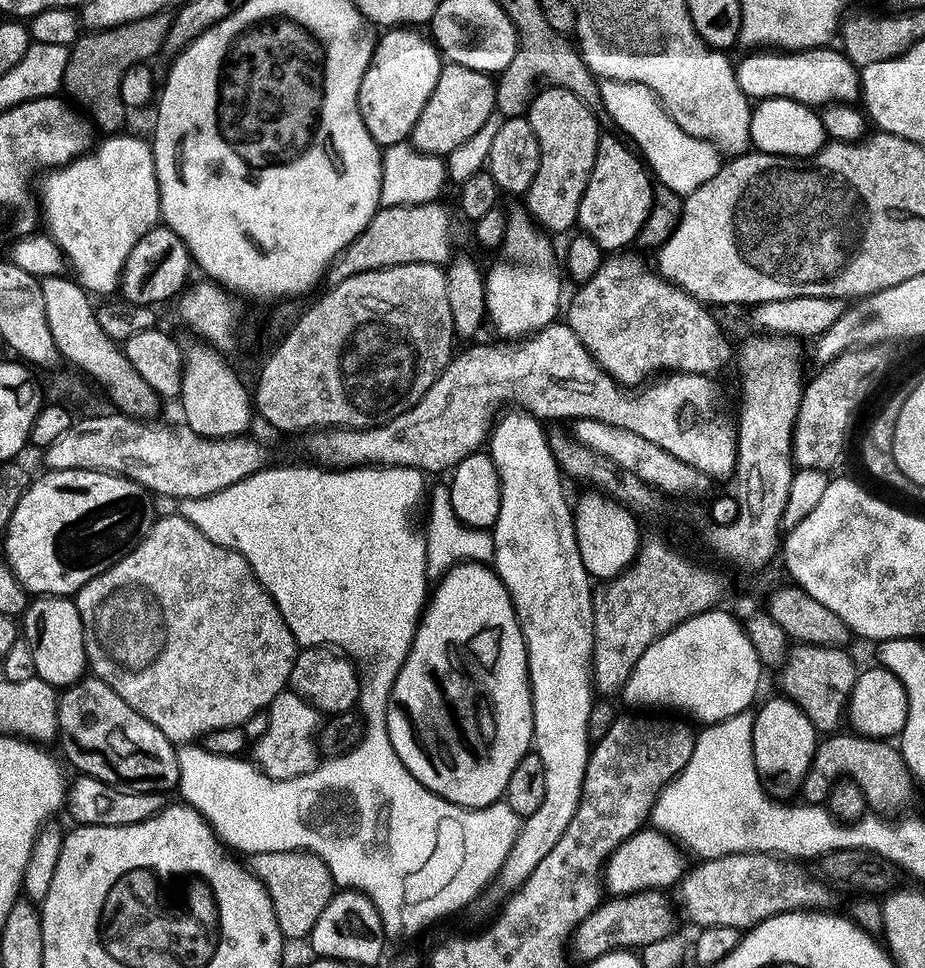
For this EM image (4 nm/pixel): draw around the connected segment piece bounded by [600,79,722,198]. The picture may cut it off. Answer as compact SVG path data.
M605 79L600 84L600 99L603 111L612 115L613 122L621 128L619 131L635 145L639 155L646 161L651 175L659 183L677 192L681 198L698 190L702 182L714 178L714 174L720 169L722 156L715 146L707 140L699 140L686 134L682 126L672 121L663 104L645 84Z

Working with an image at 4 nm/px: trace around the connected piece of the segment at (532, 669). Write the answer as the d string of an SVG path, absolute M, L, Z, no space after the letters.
M508 410L497 419L490 437L490 455L494 466L498 470L498 478L500 479L500 513L494 527L491 529L494 546L496 547L494 571L510 594L512 605L516 611L516 617L520 619L520 629L524 635L524 644L528 648L528 682L532 685L532 735L534 737L534 752L535 755L542 758L542 766L546 770L546 798L542 798L542 806L538 806L538 810L534 810L534 814L523 817L520 832L516 835L516 841L510 850L510 854L506 856L506 862L500 867L500 872L497 874L495 880L486 889L486 896L489 896L492 900L497 900L497 902L503 901L505 898L511 896L517 888L521 888L526 882L526 878L530 878L530 874L534 874L538 862L542 862L542 858L546 858L546 854L550 854L550 850L554 850L554 845L557 844L558 838L562 838L562 834L566 834L566 826L570 826L570 818L574 818L574 810L578 810L578 806L580 805L582 786L586 778L586 766L588 765L588 754L590 751L590 740L588 744L588 719L592 716L592 696L594 697L594 685L592 682L592 598L594 587L592 588L593 581L588 575L586 566L582 562L582 554L578 550L574 512L570 507L570 500L568 504L567 498L564 497L565 481L562 479L562 471L555 462L554 454L549 444L549 433L544 433L543 427L545 425L529 412Z

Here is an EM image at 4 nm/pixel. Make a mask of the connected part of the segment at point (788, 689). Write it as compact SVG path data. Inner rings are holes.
M797 643L789 647L788 659L778 670L780 688L787 699L793 700L815 726L817 733L832 734L846 720L848 699L856 685L858 667L844 648L823 648L817 644Z

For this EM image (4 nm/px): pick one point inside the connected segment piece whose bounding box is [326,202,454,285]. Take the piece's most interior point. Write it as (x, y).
(420, 233)

